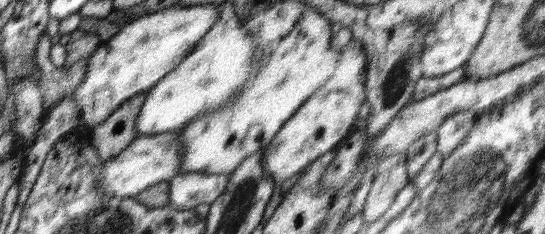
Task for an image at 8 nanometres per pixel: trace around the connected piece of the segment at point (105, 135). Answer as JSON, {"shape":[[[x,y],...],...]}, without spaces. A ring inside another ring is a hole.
{"shape":[[[143,94],[126,100],[114,113],[92,129],[90,144],[96,148],[100,160],[119,156],[138,138],[136,120],[146,99]]]}

